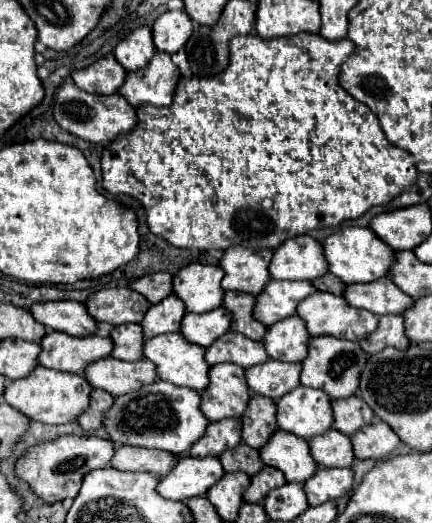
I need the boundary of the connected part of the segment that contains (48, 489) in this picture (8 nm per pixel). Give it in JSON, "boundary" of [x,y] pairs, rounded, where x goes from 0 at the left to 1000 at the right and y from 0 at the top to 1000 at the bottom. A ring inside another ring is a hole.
{"boundary":[[[148,832],[130,843],[93,847],[42,881],[37,904],[56,920],[69,924],[79,943],[102,958],[102,962],[130,962],[148,954],[167,954],[181,946],[190,931],[190,912],[208,904],[213,897],[250,893],[264,870],[264,847],[250,839],[231,839],[222,832],[194,836],[194,832]]]}

